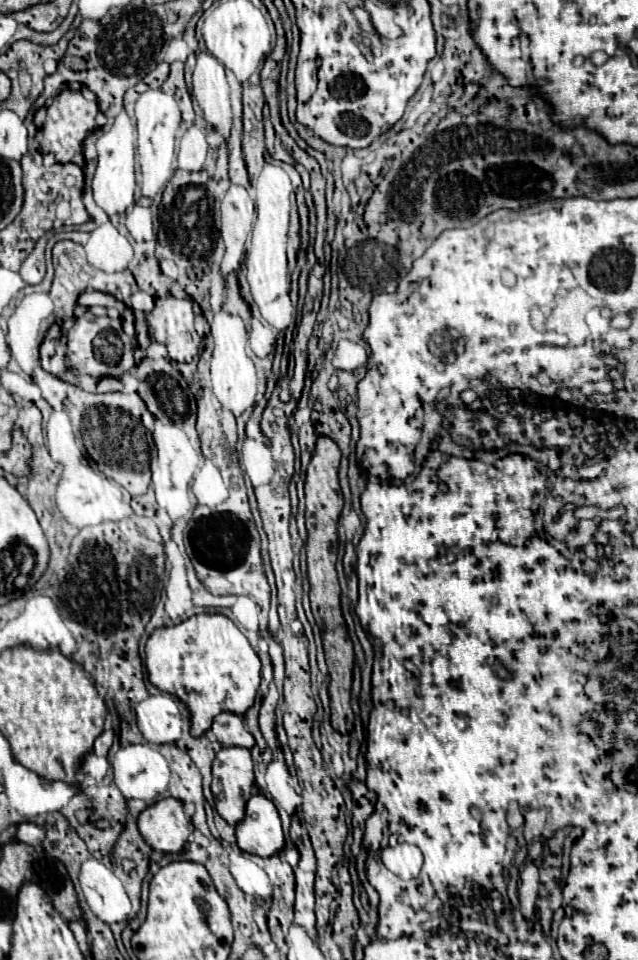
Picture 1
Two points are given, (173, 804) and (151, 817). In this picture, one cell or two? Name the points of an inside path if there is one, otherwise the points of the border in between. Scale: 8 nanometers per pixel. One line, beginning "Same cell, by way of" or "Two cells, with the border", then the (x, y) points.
Same cell, by way of (162, 814)

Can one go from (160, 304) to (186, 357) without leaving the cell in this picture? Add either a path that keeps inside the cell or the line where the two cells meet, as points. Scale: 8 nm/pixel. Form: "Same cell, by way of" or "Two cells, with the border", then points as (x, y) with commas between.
Same cell, by way of (171, 323), (187, 356)

